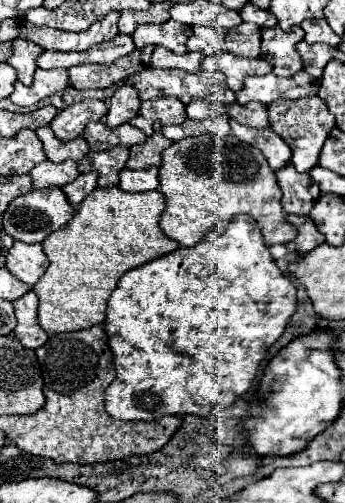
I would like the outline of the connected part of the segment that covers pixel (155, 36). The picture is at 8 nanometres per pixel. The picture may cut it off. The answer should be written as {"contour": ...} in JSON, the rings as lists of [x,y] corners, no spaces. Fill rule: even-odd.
{"contour":[[[168,20],[164,24],[142,24],[134,30],[134,46],[140,50],[148,44],[164,46],[176,54],[186,52],[186,40],[190,38],[192,28],[186,24],[178,24],[174,20]]]}

